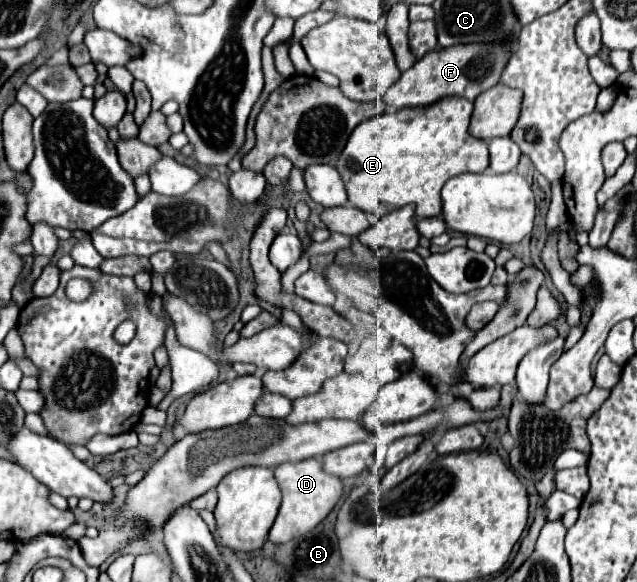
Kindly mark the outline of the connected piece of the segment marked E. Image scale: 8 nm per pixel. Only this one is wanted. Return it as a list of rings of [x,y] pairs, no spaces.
[[[443,97],[425,107],[409,107],[399,109],[393,115],[383,113],[373,119],[359,123],[359,127],[351,133],[343,155],[337,161],[337,169],[341,171],[343,183],[347,187],[349,203],[355,207],[373,213],[373,209],[383,203],[391,207],[403,207],[407,203],[415,203],[417,217],[439,217],[441,215],[441,189],[443,185],[461,173],[483,173],[489,167],[489,151],[483,139],[473,137],[469,129],[469,117],[473,111],[473,103],[463,97]]]

